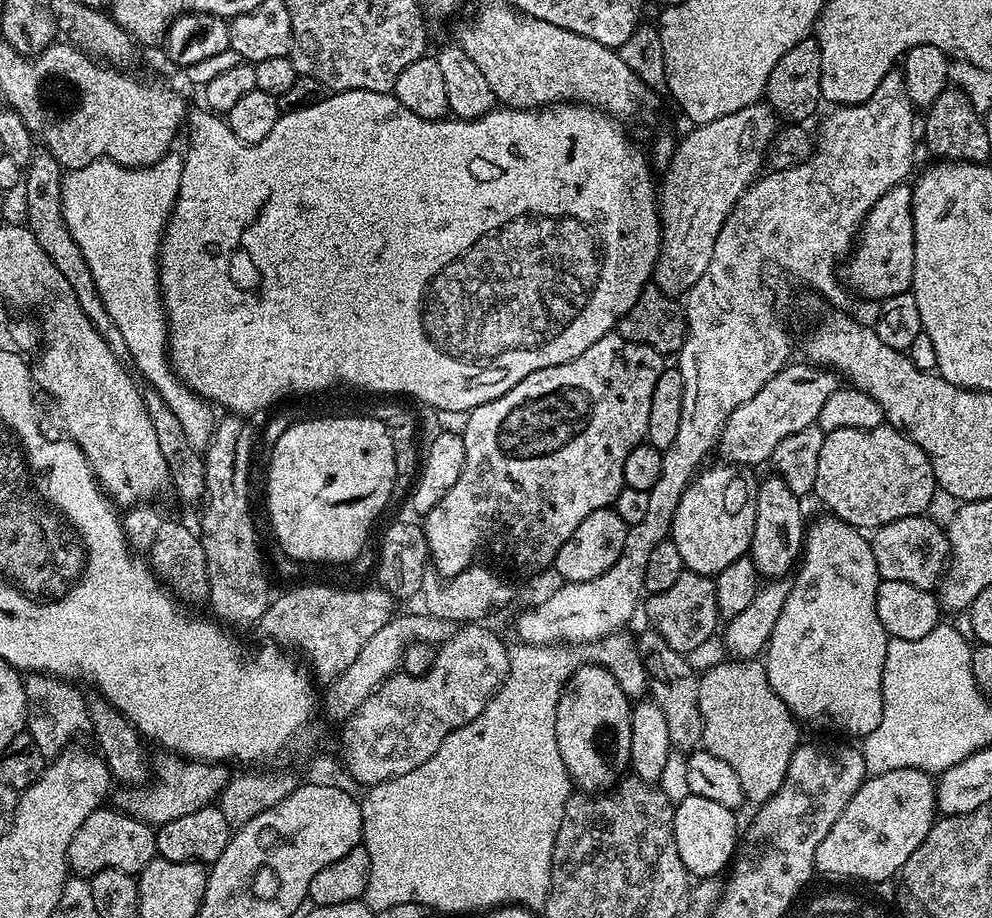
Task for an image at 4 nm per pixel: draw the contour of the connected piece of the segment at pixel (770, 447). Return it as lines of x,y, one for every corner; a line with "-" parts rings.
811,362
799,363
789,363
777,376
770,378
766,386
762,386
750,402
742,402
738,410
730,413
718,439
718,452
720,450
724,455
721,457
725,461
740,466
771,461
778,442
816,423
818,410
822,410
826,398
830,398
838,387
838,376
827,367

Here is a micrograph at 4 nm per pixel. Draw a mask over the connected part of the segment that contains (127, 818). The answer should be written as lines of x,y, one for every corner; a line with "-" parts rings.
101,806
92,811
90,818
86,818
86,822
82,822
82,826
74,834
72,848
68,851
71,871
85,878
91,878
102,868
127,869
128,856
124,853
120,832
136,832
135,867
137,869
145,868
150,861
157,859
156,834
149,825
142,820
135,820
127,812
119,811
115,807

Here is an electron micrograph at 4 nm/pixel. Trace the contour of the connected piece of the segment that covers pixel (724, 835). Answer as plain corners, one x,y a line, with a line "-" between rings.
692,793
684,796
672,812
672,836
679,858
693,877
717,877
717,873
727,864
736,846
735,813
710,799

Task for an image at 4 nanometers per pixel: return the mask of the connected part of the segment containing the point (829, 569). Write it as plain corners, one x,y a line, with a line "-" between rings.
824,514
821,520
814,521
812,526
810,524
807,529
806,543
802,548
802,559
795,569
795,574
796,581
793,582
792,589
787,589
784,602
779,605
780,617
774,626
772,636
768,639
766,667
770,686
779,694
784,705
790,709
797,721
803,722
805,720
806,723
813,724
816,728
833,728
834,731
845,732
848,736
866,737
878,726
878,722
882,722
882,706
884,705
882,678
884,677
886,650
890,639
887,630
882,626
882,622
878,618
878,610
876,609
876,588
880,585
882,577
876,570
872,545
861,529
852,527
851,524
847,524
844,520
839,520
837,516

